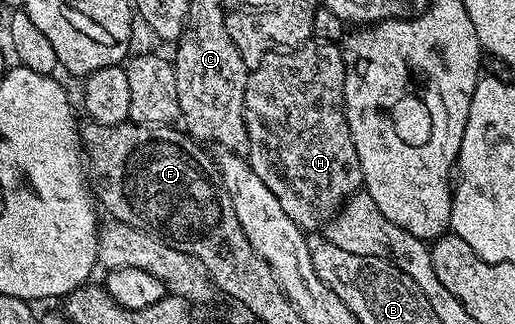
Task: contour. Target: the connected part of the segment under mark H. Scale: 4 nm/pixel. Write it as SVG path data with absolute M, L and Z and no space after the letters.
M310 40L302 46L282 49L280 52L265 54L258 66L252 67L247 80L247 88L243 92L243 116L245 117L245 127L247 128L247 161L249 166L271 188L271 193L275 195L275 200L283 207L283 212L295 220L295 224L306 232L312 230L320 231L332 219L335 211L340 207L346 198L358 193L362 189L363 179L361 177L361 165L359 164L359 152L355 140L351 140L351 128L345 115L345 61L341 55L341 46L336 42L319 42Z

